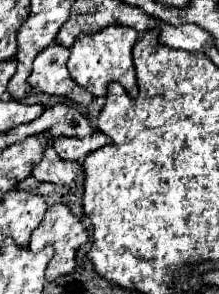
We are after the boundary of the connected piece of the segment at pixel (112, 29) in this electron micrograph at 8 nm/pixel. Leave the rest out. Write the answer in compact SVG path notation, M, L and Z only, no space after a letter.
M110 24L108 28L102 28L102 32L96 34L78 36L74 46L70 48L70 58L68 58L70 76L94 96L106 96L106 86L110 82L122 84L126 92L138 89L136 72L132 64L132 48L136 40L138 40L136 30L118 24Z

